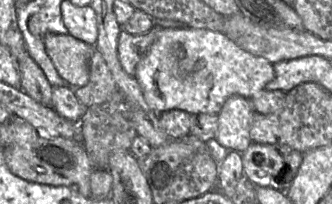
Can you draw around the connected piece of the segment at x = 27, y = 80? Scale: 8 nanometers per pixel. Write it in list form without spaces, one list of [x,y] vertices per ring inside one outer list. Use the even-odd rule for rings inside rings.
[[[29,54],[17,61],[17,68],[21,76],[21,89],[36,102],[51,106],[52,85],[44,72]]]

